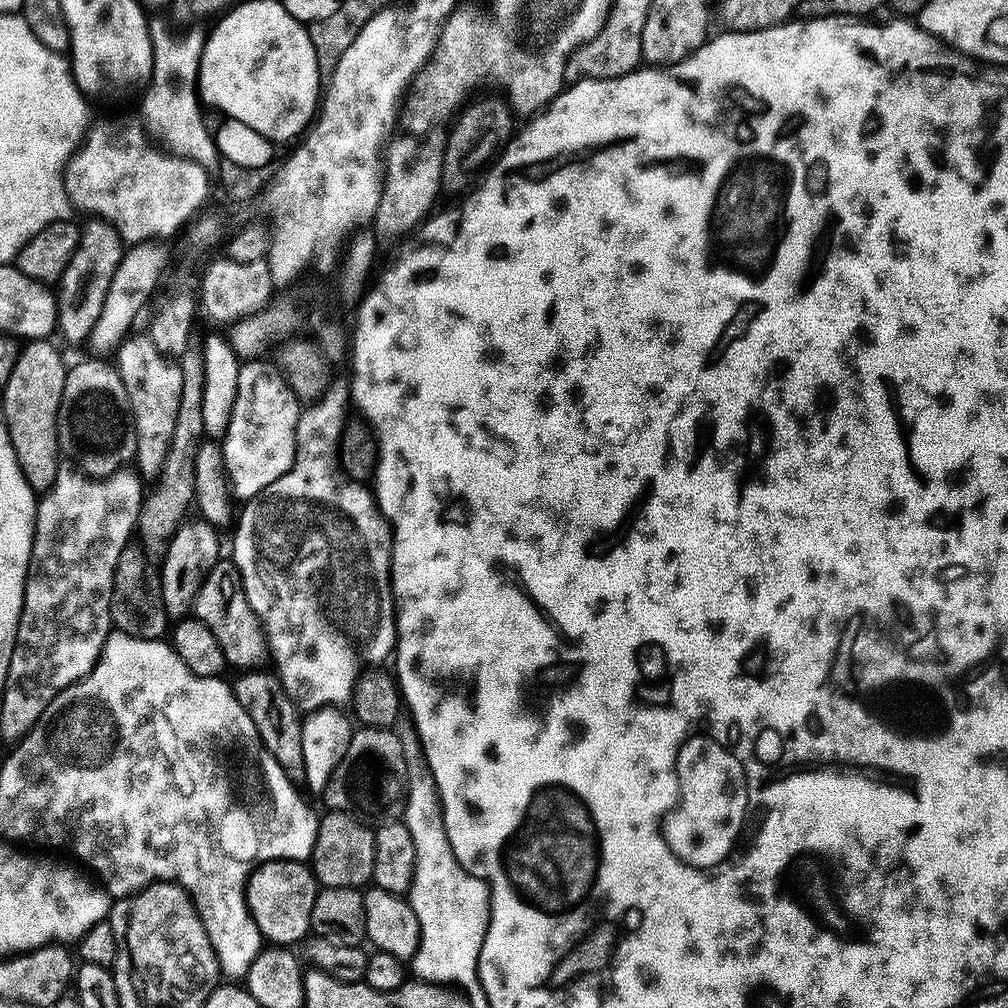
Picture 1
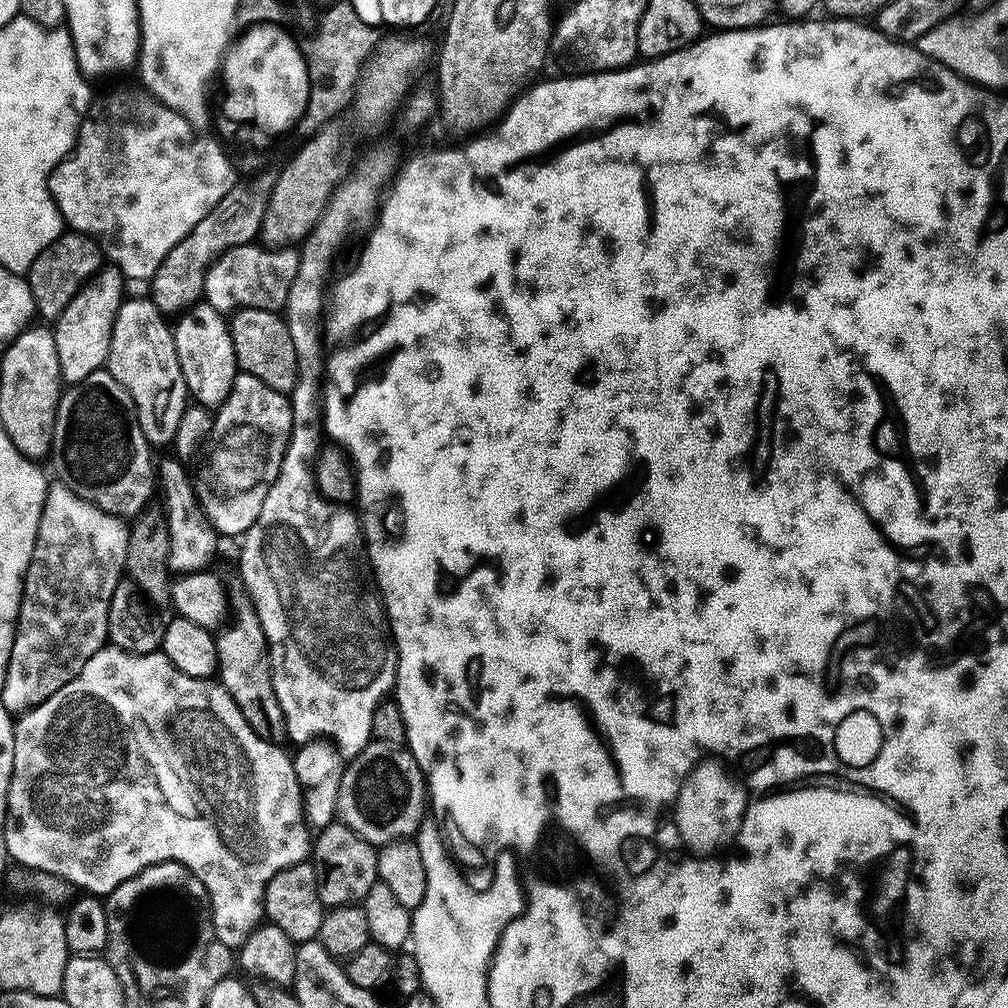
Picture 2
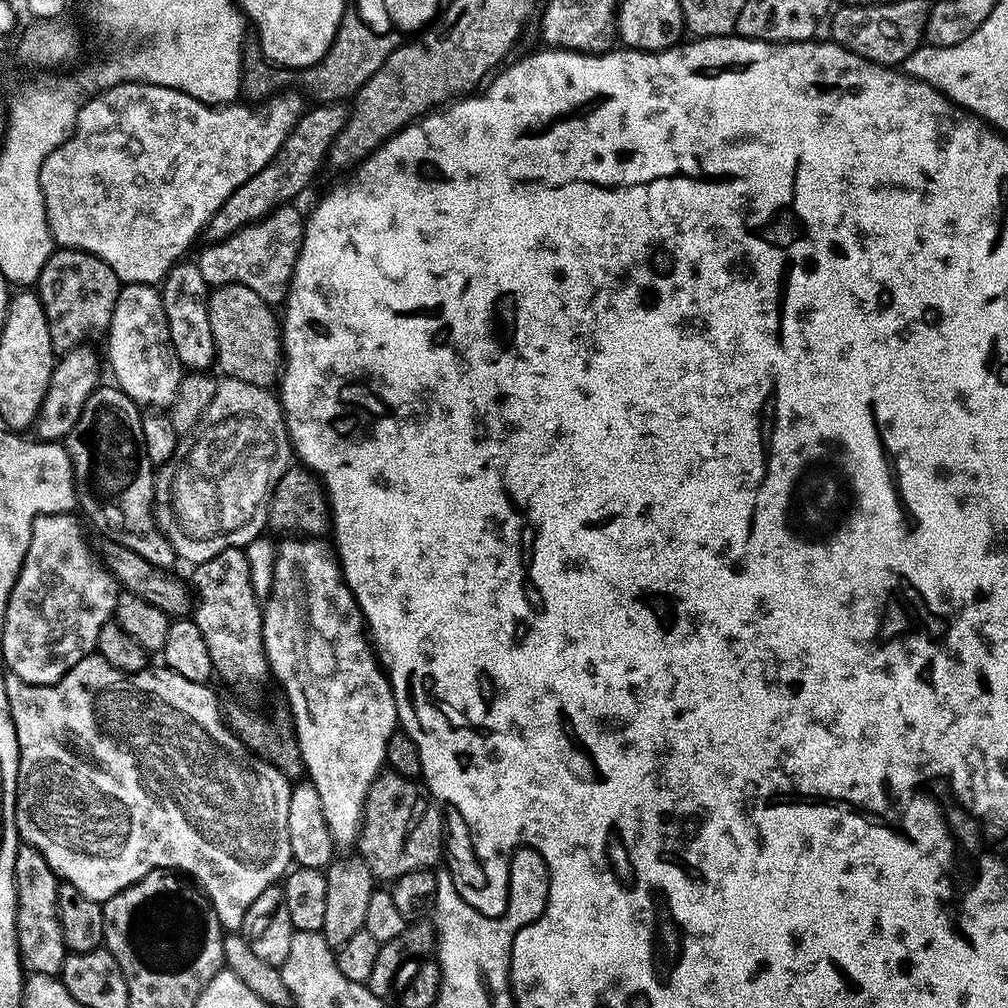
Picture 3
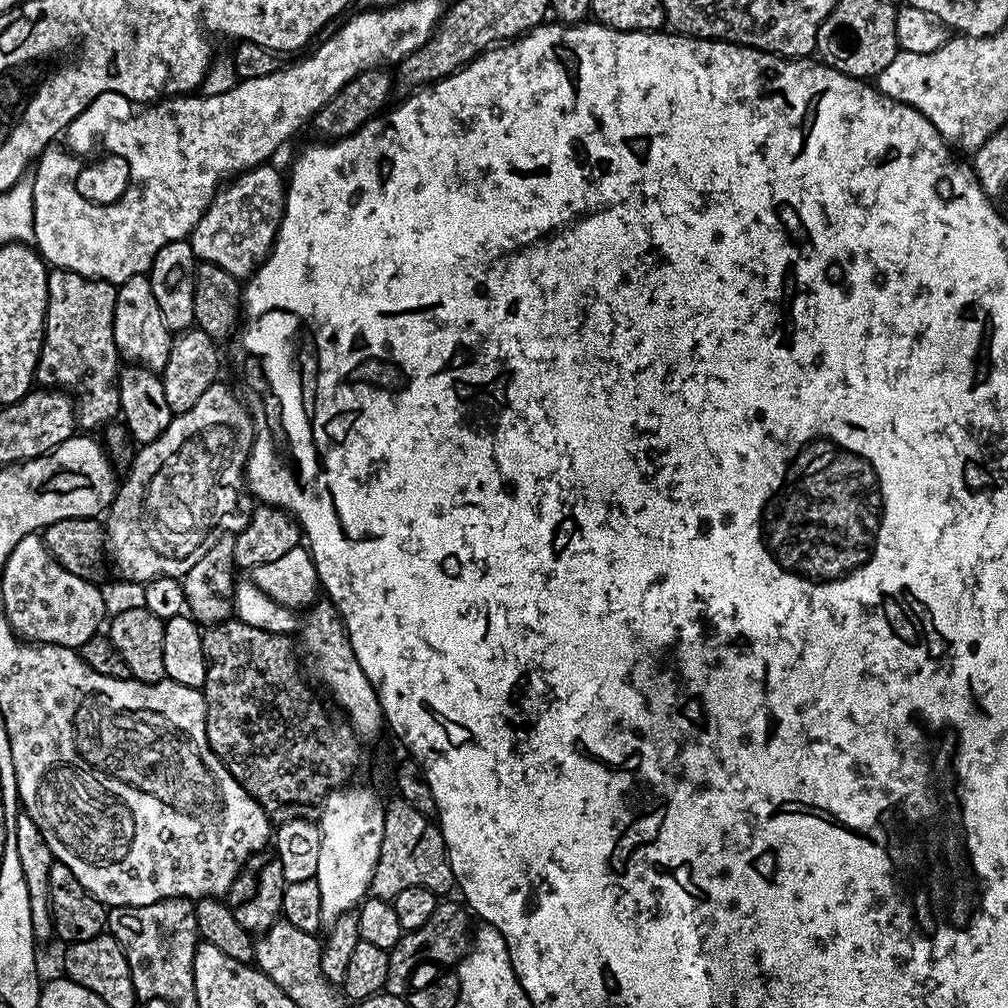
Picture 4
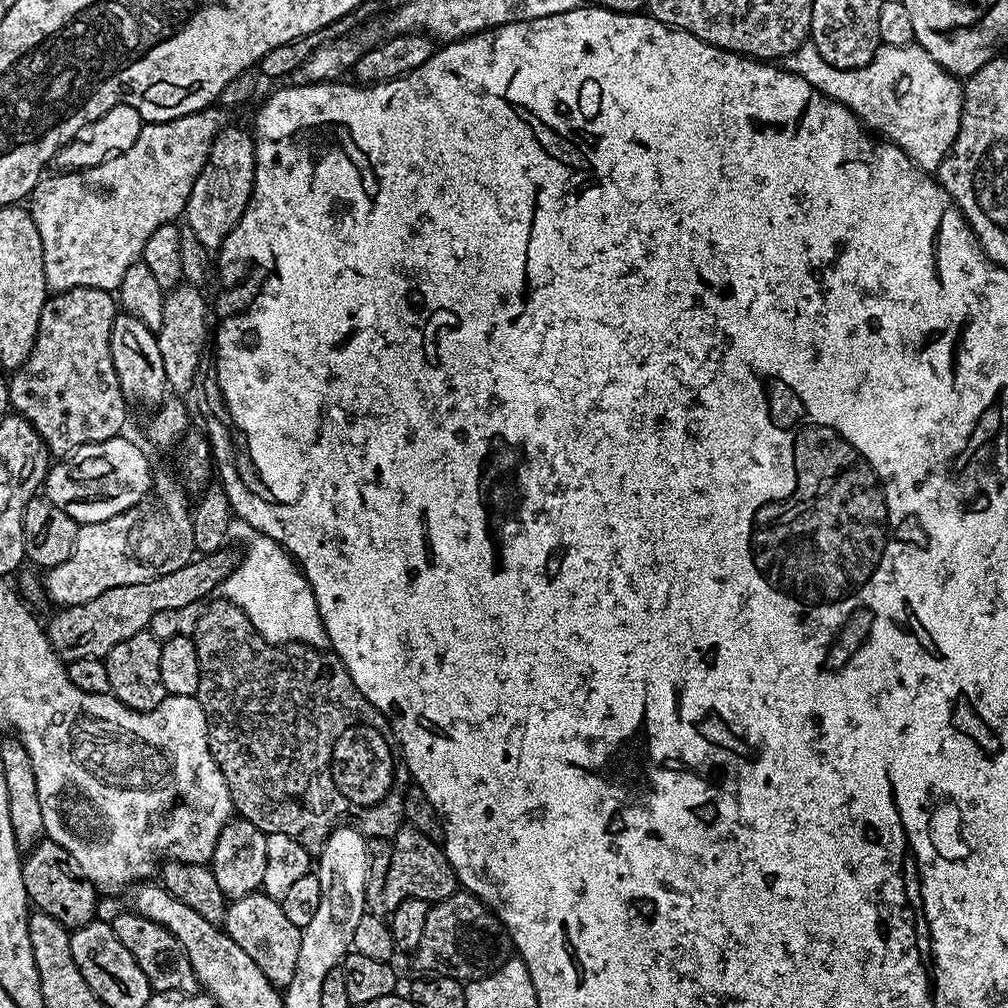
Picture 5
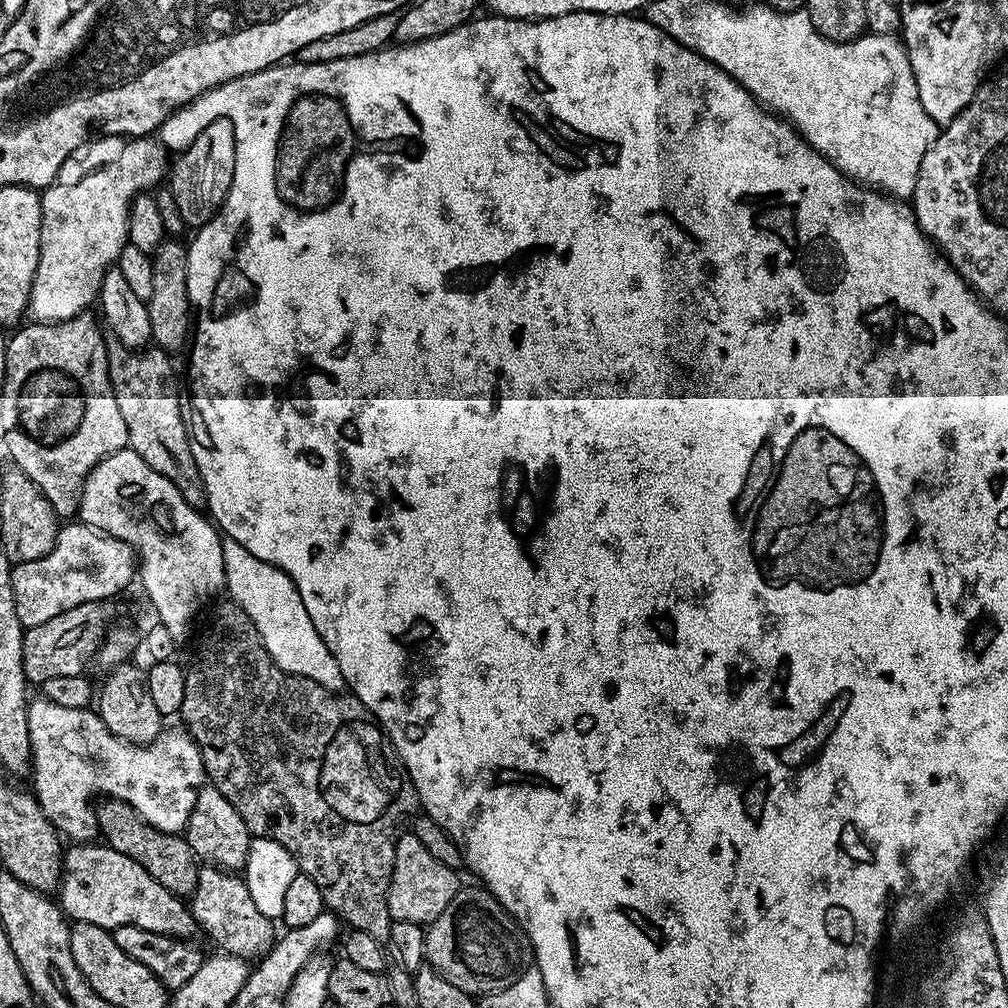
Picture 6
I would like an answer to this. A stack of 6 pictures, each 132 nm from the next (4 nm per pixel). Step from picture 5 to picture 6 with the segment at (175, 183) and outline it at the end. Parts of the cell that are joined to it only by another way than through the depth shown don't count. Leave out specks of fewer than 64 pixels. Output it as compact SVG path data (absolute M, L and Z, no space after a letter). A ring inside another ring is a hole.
M132 138L127 143L128 150L118 160L118 164L108 166L104 172L97 169L74 186L55 183L43 189L40 198L40 257L28 299L28 312L33 321L54 324L58 320L69 320L81 315L87 309L84 307L99 297L106 270L119 261L120 251L128 243L128 209L132 207L134 197L138 190L155 189L163 181L160 180L163 176L165 179L170 168L170 152L159 139Z

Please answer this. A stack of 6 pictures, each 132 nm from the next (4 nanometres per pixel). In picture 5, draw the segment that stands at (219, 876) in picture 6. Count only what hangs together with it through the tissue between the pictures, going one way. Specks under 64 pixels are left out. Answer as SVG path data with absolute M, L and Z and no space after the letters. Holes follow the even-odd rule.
M263 891L251 892L229 903L222 925L225 932L266 974L270 983L283 990L288 987L290 978L294 978L294 966L298 966L298 946L300 945L300 933L302 929L294 926L286 913L282 911L279 900L265 896Z

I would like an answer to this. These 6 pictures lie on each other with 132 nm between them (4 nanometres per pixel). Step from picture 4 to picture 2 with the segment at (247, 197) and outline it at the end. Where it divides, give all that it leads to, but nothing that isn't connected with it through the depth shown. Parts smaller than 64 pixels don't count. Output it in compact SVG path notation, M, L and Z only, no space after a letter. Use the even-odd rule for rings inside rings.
M256 242L243 244L213 260L206 274L203 299L214 306L214 310L225 314L231 314L238 308L280 312L287 305L290 284L295 280L300 262L299 251L292 246L280 246L273 250L268 246L259 248L258 245Z

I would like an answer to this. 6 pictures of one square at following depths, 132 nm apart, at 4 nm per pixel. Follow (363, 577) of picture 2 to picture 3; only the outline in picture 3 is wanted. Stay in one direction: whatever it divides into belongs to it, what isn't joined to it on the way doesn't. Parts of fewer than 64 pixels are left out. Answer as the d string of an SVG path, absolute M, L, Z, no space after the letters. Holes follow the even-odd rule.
M284 538L280 549L276 552L276 561L272 564L272 597L268 604L263 605L264 613L264 649L268 655L268 667L274 680L284 687L284 696L288 699L287 711L292 718L292 726L296 729L296 741L300 747L300 762L303 771L308 772L307 779L318 790L318 798L322 798L322 812L328 823L328 829L332 835L333 845L337 849L348 848L357 843L360 835L360 821L364 818L364 803L374 782L374 778L380 775L386 764L386 742L390 742L392 733L397 731L396 703L392 693L392 683L387 678L379 659L370 643L370 637L366 631L364 616L360 613L359 606L348 584L344 580L344 572L340 568L340 561L336 558L335 547L324 538Z

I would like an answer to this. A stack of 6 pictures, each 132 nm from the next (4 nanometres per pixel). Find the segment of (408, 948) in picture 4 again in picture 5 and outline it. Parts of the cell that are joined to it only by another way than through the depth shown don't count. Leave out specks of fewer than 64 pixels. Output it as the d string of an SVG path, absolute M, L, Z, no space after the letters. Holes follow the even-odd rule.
M457 890L429 907L422 942L418 942L414 953L421 973L454 978L461 982L490 976L509 958L510 941L503 924L479 898L463 890Z

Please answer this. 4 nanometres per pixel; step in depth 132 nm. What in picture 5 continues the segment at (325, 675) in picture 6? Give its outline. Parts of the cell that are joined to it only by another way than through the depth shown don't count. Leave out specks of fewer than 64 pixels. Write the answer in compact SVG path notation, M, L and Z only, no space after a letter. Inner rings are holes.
M239 518L229 519L228 535L233 541L236 539L238 543L245 544L245 548L244 556L242 552L236 567L232 569L231 574L223 582L223 599L242 609L246 618L250 618L254 630L268 641L301 642L308 644L311 648L327 649L329 647L328 635L320 617L318 602L314 598L314 590L291 554L278 542L274 542L274 538L262 534L254 526L250 526L250 522Z

